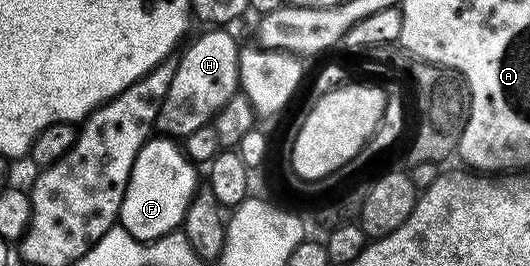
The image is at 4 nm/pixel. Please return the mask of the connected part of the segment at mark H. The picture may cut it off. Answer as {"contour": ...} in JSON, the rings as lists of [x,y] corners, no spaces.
{"contour":[[[204,30],[200,37],[185,50],[179,53],[176,60],[176,73],[170,82],[170,90],[166,90],[166,98],[160,107],[160,113],[156,115],[155,127],[160,128],[165,137],[185,138],[199,127],[206,127],[215,121],[218,110],[230,102],[238,94],[240,87],[240,50],[241,45],[236,44],[234,37],[228,30]]]}

